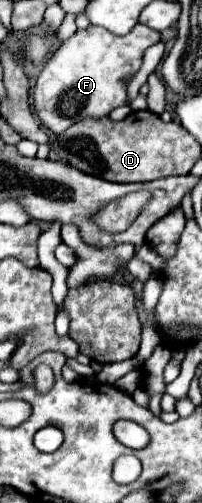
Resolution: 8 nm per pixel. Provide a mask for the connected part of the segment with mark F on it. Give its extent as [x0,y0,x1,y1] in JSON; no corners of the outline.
[34,25,160,135]

